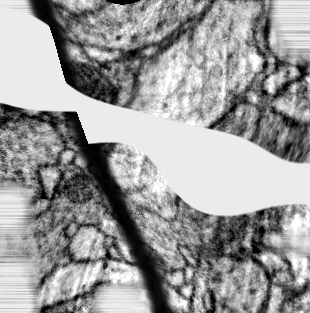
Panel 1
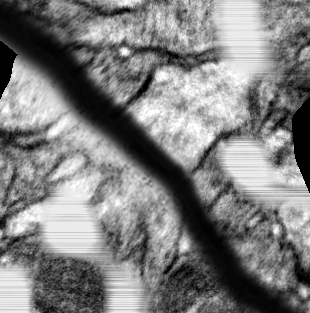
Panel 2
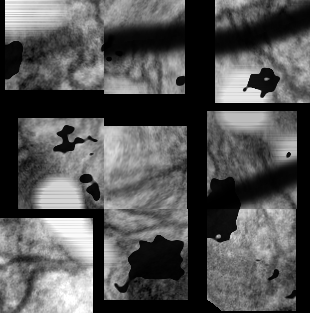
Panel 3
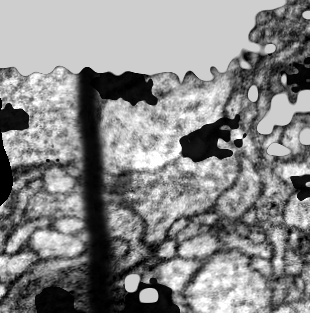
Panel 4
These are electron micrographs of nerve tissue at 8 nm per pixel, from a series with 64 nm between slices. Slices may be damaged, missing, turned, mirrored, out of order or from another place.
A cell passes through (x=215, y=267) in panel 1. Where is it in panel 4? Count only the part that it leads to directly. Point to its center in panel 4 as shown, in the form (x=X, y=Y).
(x=226, y=290)

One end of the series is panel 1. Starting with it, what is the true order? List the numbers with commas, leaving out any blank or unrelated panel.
1, 3, 2, 4

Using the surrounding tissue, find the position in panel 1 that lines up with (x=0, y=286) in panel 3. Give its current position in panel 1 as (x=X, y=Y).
(x=106, y=81)

